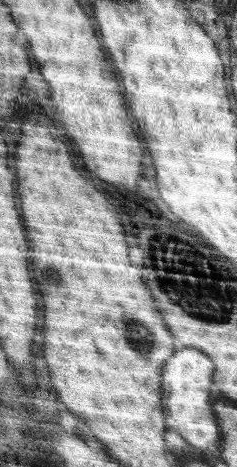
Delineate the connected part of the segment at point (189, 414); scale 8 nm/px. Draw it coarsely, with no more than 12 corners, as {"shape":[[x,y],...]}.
{"shape":[[181,349],[167,379],[167,427],[199,449],[217,447],[215,365]]}

